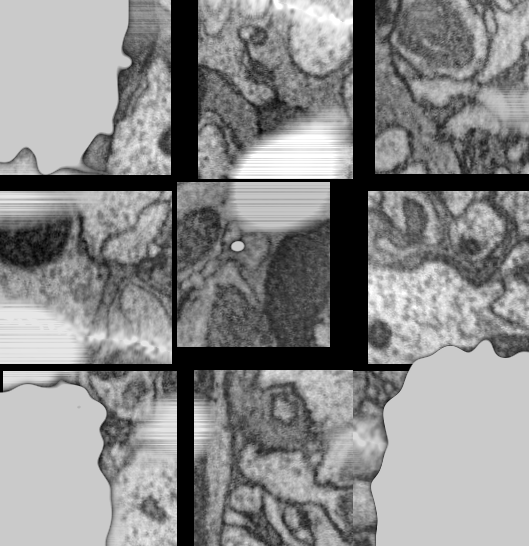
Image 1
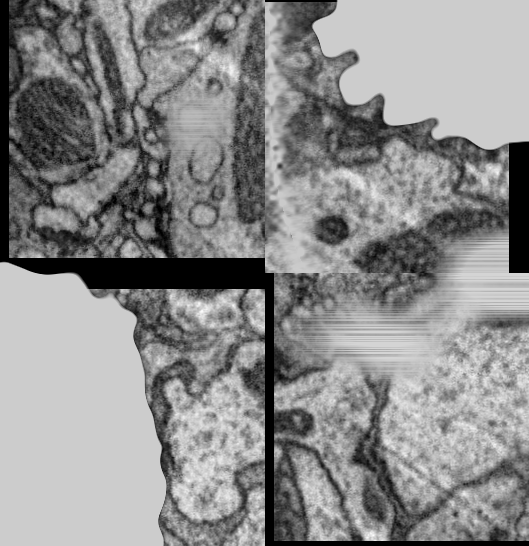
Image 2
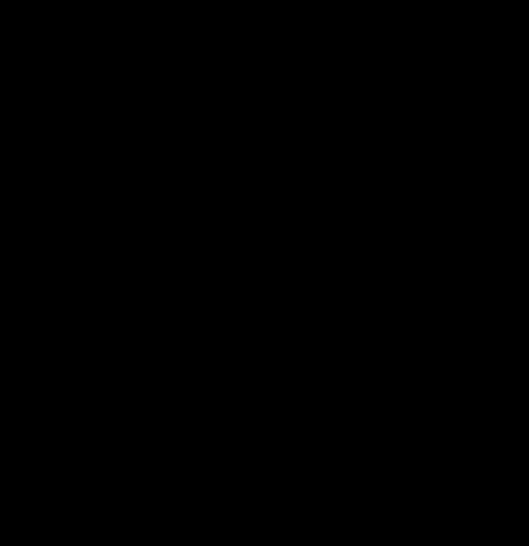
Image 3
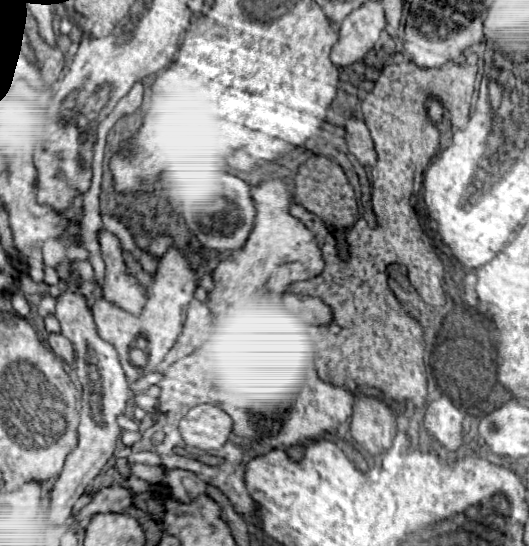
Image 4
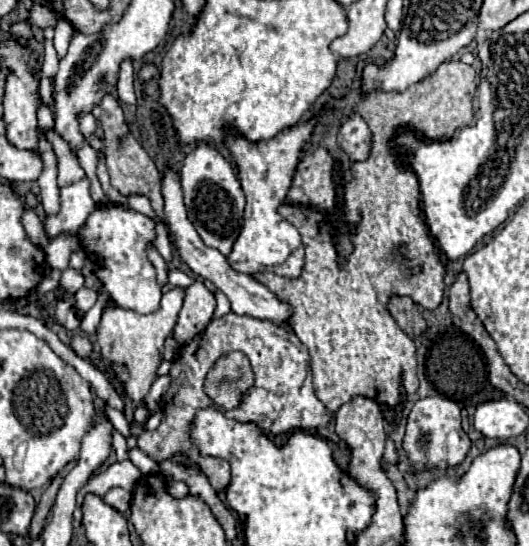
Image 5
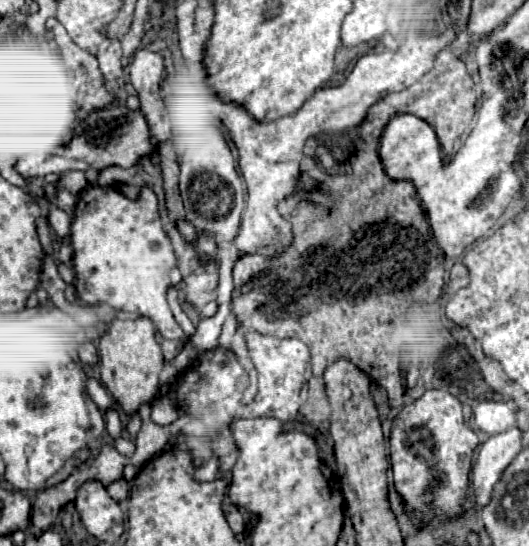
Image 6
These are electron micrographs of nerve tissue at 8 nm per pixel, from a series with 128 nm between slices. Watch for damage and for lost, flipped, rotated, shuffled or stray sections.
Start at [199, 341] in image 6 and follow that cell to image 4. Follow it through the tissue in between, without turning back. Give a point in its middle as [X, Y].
[217, 206]

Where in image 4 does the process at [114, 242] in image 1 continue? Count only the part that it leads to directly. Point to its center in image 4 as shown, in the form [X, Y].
[361, 31]

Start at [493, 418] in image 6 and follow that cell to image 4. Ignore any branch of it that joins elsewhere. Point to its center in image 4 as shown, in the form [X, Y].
[512, 430]

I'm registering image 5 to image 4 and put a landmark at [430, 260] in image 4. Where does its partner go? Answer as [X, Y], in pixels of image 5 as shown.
[426, 255]

